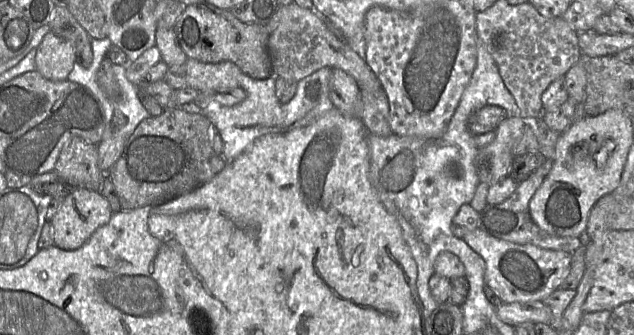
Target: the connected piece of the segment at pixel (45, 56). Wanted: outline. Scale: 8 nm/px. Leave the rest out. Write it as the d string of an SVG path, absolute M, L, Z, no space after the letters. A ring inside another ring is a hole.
M50 30L37 48L36 71L52 81L68 79L76 62L74 45Z

